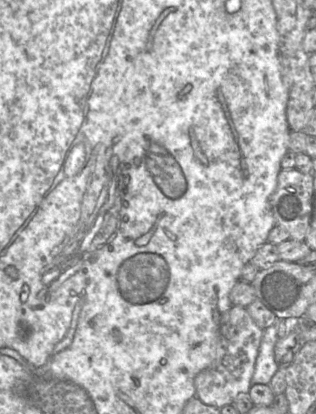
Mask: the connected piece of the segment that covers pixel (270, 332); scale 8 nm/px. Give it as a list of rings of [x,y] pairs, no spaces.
[[[275,325],[264,330],[251,379],[252,385],[269,385],[272,377],[278,371],[279,365],[275,360],[274,353],[278,339],[277,327]]]

